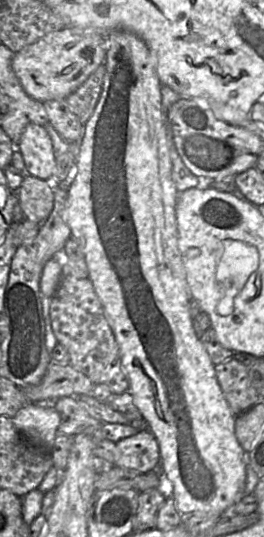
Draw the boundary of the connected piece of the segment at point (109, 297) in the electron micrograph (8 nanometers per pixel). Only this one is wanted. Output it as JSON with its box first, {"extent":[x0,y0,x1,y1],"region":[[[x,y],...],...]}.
{"extent":[64,30,246,515],"region":[[[115,30],[106,34],[107,53],[104,61],[106,69],[103,88],[95,110],[84,125],[84,132],[79,143],[77,166],[78,173],[68,189],[67,202],[64,209],[64,221],[70,228],[74,238],[84,254],[88,278],[102,305],[106,320],[114,334],[119,348],[121,366],[129,382],[129,392],[134,404],[139,409],[147,429],[155,436],[160,453],[160,470],[167,484],[163,490],[166,498],[172,496],[181,514],[192,515],[194,512],[221,514],[228,507],[243,497],[246,480],[243,449],[235,436],[235,415],[232,413],[216,378],[215,365],[197,337],[190,315],[190,294],[186,281],[185,270],[178,250],[178,231],[176,221],[176,202],[179,192],[172,177],[172,161],[168,149],[168,123],[166,112],[162,107],[161,82],[157,75],[152,53],[143,39],[136,34]]]}

